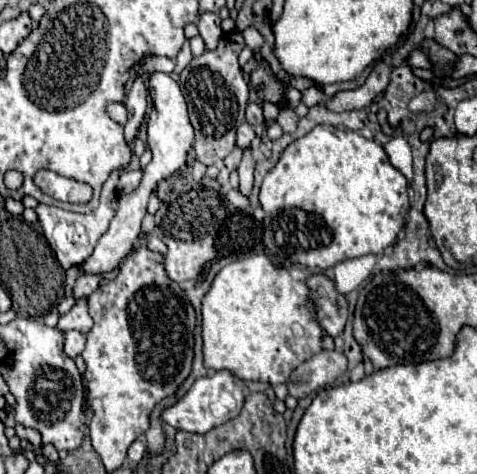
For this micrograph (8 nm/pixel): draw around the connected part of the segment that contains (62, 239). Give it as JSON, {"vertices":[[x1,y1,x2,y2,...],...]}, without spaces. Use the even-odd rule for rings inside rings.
{"vertices":[[122,172,110,176,110,182,106,182,106,186,102,188,98,208,94,212,90,212,90,214,76,214,76,212,68,212,68,210,62,210,62,208,46,206,46,204,40,204,36,208,38,220,40,220,42,228,44,228,44,236,46,236,50,248,54,250,54,254,56,254,56,258,58,258,58,262,60,262,60,266,64,270,68,270,72,266,80,266,92,254,98,238,108,230,108,224,114,218,116,206,118,206,118,196,116,196,114,186,116,186,116,180,118,180,120,174]]}

